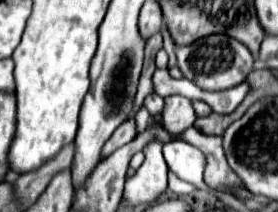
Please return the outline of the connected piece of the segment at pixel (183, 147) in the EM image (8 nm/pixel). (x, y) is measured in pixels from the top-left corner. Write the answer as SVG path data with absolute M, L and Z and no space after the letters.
M170 141L164 145L164 159L168 163L168 169L174 171L180 179L190 181L194 185L202 185L202 173L204 173L204 155L186 141Z

